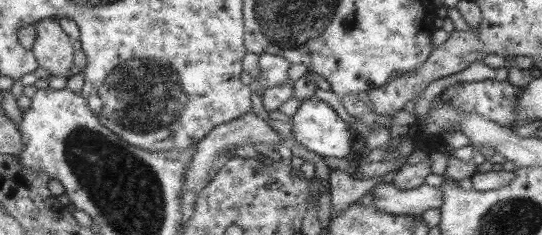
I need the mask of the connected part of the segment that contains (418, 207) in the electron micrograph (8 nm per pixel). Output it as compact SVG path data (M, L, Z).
M378 183L372 189L374 208L390 215L418 216L428 209L439 209L442 191L425 183L410 190L398 190L390 183Z

